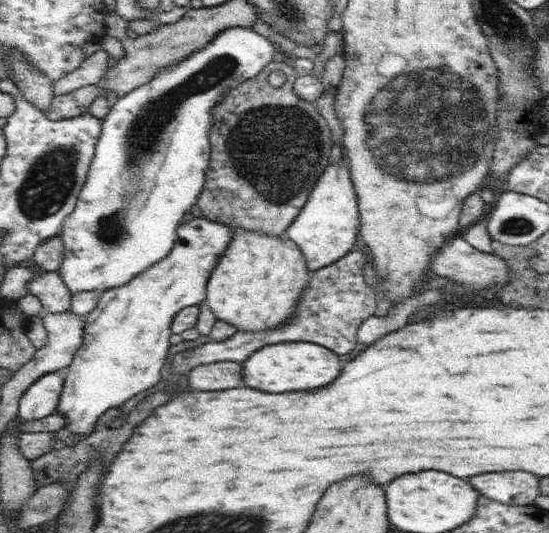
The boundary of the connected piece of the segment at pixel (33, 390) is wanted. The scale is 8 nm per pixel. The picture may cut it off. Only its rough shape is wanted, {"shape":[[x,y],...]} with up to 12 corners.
{"shape":[[65,371],[43,373],[19,401],[17,420],[53,414]]}

